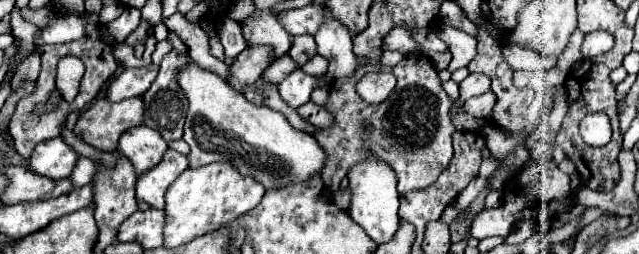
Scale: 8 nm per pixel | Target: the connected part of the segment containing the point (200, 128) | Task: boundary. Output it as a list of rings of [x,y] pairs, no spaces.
[[[190,63],[178,73],[178,83],[184,89],[186,99],[190,103],[186,123],[184,123],[184,137],[182,137],[190,145],[190,155],[188,155],[190,167],[202,167],[214,161],[226,161],[236,165],[240,173],[260,181],[266,189],[282,189],[294,181],[306,181],[308,177],[312,177],[324,167],[326,155],[318,145],[318,141],[314,139],[314,135],[292,129],[282,113],[248,103],[242,93],[236,93],[218,75],[200,69],[196,63]]]

